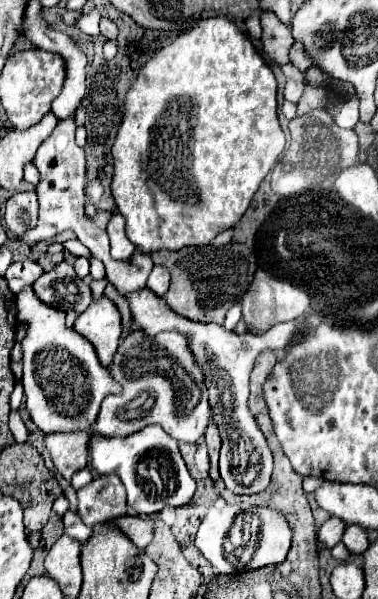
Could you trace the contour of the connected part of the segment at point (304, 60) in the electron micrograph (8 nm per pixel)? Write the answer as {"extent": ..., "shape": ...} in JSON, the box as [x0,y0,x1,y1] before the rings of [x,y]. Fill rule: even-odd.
{"extent":[290,41,314,73],"shape":[[[296,41],[296,43],[292,45],[292,49],[290,49],[290,63],[292,63],[294,67],[298,67],[302,73],[306,73],[310,67],[314,67],[314,63],[312,63],[312,59],[308,57],[304,45],[298,43],[298,41]]]}

